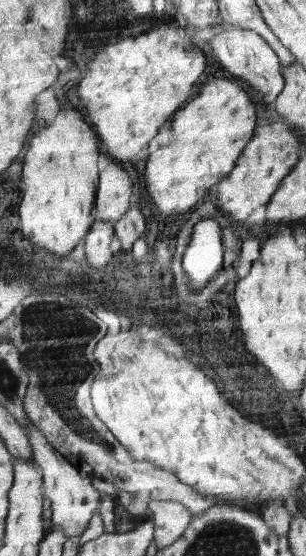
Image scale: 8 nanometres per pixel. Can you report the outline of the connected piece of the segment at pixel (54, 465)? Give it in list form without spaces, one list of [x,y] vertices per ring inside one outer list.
[[[35,424],[29,425],[28,434],[31,446],[34,450],[34,459],[40,466],[44,479],[45,496],[51,500],[53,524],[50,528],[61,528],[68,538],[81,536],[89,527],[89,521],[95,515],[95,509],[102,505],[102,494],[91,485],[91,477],[68,460],[61,452],[54,449],[45,433]]]

